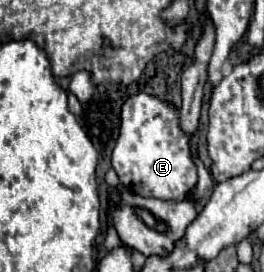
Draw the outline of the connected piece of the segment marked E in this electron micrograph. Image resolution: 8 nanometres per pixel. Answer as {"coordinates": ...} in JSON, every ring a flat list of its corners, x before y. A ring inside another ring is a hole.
{"coordinates":[[138,93,122,105,120,137,112,153,112,167,122,183,132,185,132,191,142,197,184,201,196,185,196,165,190,159,190,137,178,127,178,111,160,99]]}

